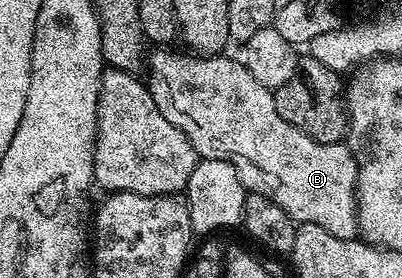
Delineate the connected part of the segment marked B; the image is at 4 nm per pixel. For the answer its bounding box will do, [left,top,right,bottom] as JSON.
[145,49,359,238]

